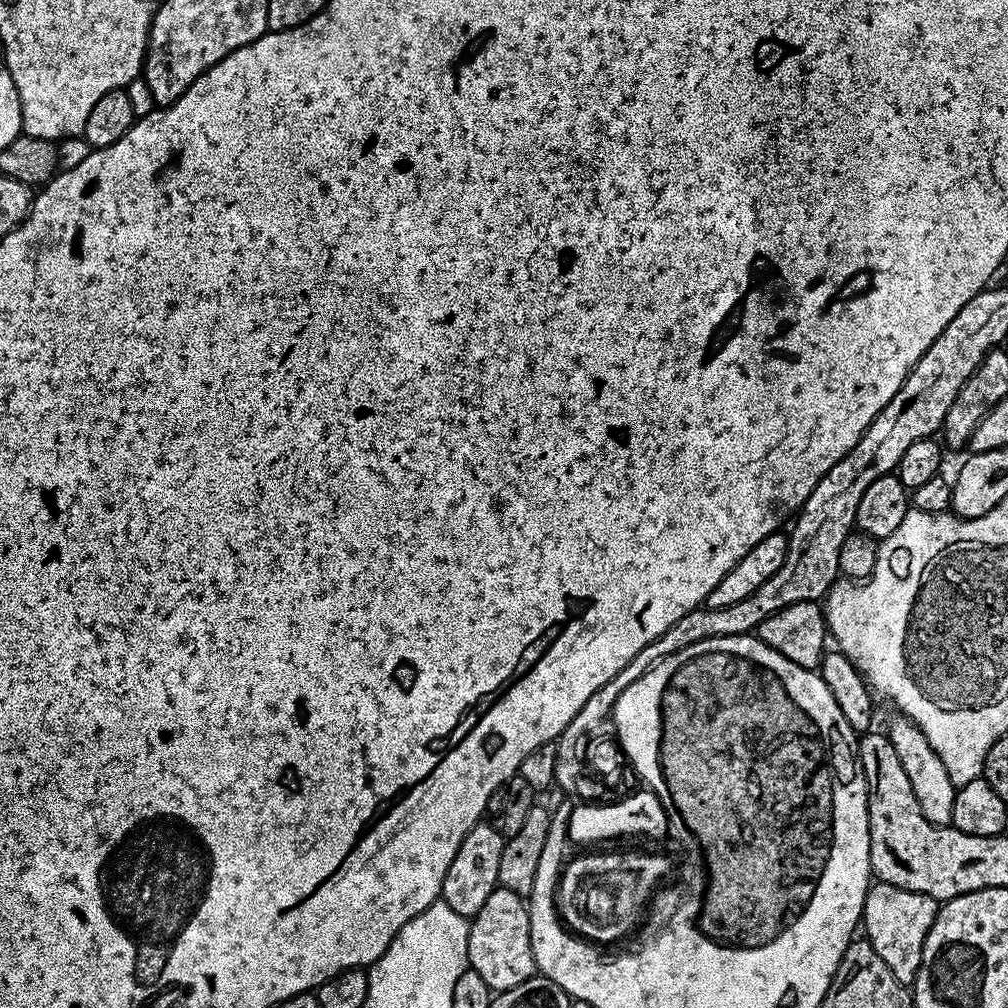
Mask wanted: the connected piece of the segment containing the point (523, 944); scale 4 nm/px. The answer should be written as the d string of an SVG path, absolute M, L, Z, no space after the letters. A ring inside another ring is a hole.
M498 886L468 925L468 968L482 974L482 982L496 994L526 982L538 972L530 946L532 916L524 904L525 897Z

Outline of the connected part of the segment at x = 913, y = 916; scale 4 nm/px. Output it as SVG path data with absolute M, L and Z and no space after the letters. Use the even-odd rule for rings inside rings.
M883 882L873 883L868 889L862 917L863 935L872 943L874 950L878 950L878 958L882 958L882 962L894 970L894 978L898 978L902 985L911 985L916 979L926 934L930 934L930 926L936 920L937 911L938 902L934 898L914 890Z

